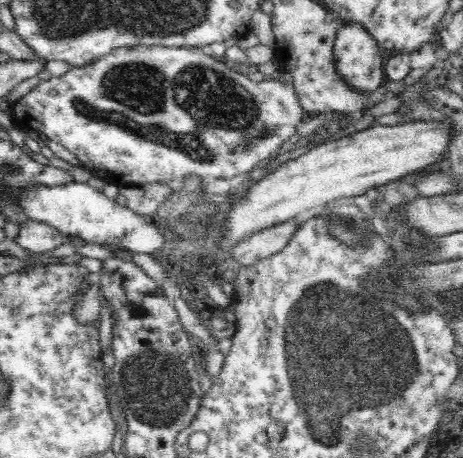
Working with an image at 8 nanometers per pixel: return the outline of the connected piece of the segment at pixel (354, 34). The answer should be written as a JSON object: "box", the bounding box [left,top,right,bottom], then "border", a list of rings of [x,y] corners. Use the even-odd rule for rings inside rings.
{"box":[333,23,386,94],"border":[[[343,23],[338,29],[333,45],[333,59],[341,78],[357,92],[369,94],[385,83],[386,73],[383,71],[381,49],[377,40],[367,32],[367,28],[359,23]]]}

